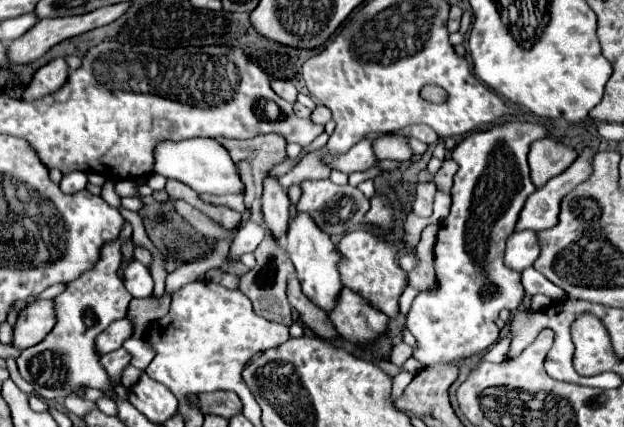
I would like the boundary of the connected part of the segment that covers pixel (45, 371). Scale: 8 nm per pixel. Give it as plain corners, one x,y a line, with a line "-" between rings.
125,221
119,237
101,247
99,259
93,263
93,269
87,269
85,273
81,273
81,277
67,283
65,291
53,299
57,323
49,331
49,335
41,343
21,351
21,357
17,359
19,373
25,381
33,385
39,397
49,401
63,401
81,385
97,387
105,393
113,391
113,387
109,385
109,377
99,363
93,341
101,331
107,329
107,325
125,317
129,301
133,297
117,277
117,269
123,259
121,247
129,239
131,225

